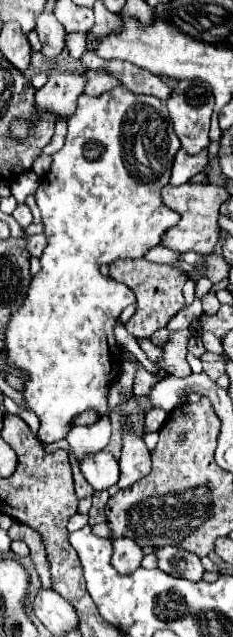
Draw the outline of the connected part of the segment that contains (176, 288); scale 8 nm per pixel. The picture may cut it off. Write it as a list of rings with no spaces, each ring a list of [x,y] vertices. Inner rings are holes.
[[[118,259],[110,265],[110,275],[118,283],[128,285],[136,293],[136,313],[126,323],[126,329],[136,337],[150,337],[158,329],[166,327],[166,323],[184,307],[182,287],[188,275],[172,265],[158,265],[146,259]]]

